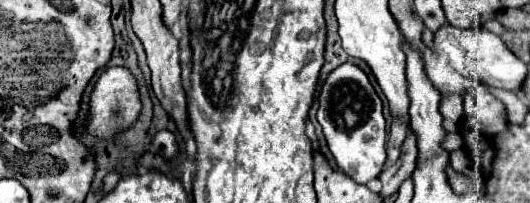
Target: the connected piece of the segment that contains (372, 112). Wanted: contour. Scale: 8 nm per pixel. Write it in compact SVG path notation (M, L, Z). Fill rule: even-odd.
M343 63L337 67L319 91L319 111L317 121L323 127L323 135L327 139L327 147L339 167L347 177L355 183L365 185L367 181L379 177L385 167L387 157L387 131L385 131L385 117L381 113L381 99L377 97L373 85L369 83L367 75L357 71L359 67L353 63ZM345 109L353 109L357 113L357 125L347 127L343 113Z

